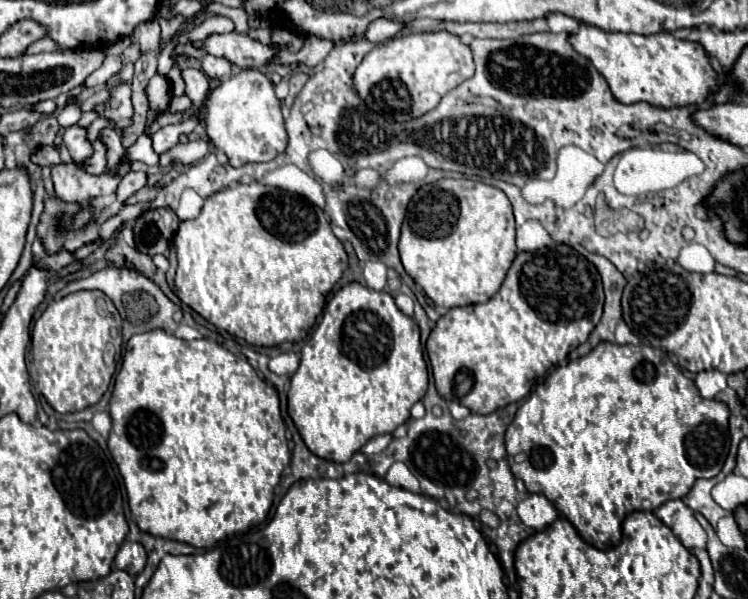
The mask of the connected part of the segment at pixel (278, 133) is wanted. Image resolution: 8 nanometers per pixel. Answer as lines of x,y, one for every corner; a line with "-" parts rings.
244,69
238,75
224,79
208,95
204,123
206,123
208,139
214,143
214,147
218,151
224,151
228,155
230,165
236,165
236,167
240,167
244,163
252,163
252,161
272,161
276,155
280,155
286,149
286,143
288,143
288,133
284,129
280,99
276,97
274,83
264,73
260,73
258,69

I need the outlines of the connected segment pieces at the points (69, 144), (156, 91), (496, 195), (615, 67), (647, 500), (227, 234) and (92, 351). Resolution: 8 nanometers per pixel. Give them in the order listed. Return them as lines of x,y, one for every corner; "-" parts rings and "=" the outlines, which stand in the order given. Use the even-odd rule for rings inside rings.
72,125
64,131
62,135
62,141
72,157
72,161
78,165
78,167
86,167
88,159
92,157
94,149
92,149
92,143
88,141
86,137
86,129
80,127
80,125
=
162,75
152,77
152,81
148,83
148,97
150,97
150,113
148,113
148,123
156,119
156,115
164,113
170,105
172,99
172,91
170,91
170,83
168,79
164,79
=
442,179
418,189
408,205
402,225
400,259
406,273
426,295
444,309
486,303
502,285
506,271
516,257
516,231
512,205
504,191
472,179
=
584,21
578,23
578,33
568,35
570,45
596,65
602,77
610,83
612,95
620,103
648,101
660,107
698,105
706,95
716,93
720,79
710,67
708,55
700,43
676,39
668,31
654,35
636,33
608,33
=
600,343
596,345
588,355
570,361
568,365
556,367
544,383
540,383
530,397
518,407
514,421
506,429
506,451
508,451
508,463
514,473
514,477
522,479
526,489
530,493
540,493
548,497
556,509
572,521
572,525
578,529
580,537
594,545
596,549
612,549
620,543
620,527
622,521
628,513
632,511
654,511
658,509
664,501
670,499
682,499
694,485
696,479
712,479
722,471
726,453
728,453
728,417
730,409
722,401
714,399
702,399
698,393
698,387
694,385
692,379
688,379
666,355
662,349
654,349
650,345
616,345
616,343
-
518,453
526,453
528,459
522,463
516,463
514,457
=
238,183
236,187
210,195
196,219
180,223
174,247
178,257
174,287
180,301
212,325
258,347
274,347
284,341
304,339
322,313
326,295
342,277
346,269
344,259
348,259
320,207
300,195
260,183
=
78,291
46,307
32,329
30,375
37,375
36,390
58,413
82,411
100,401
106,393
112,369
104,365
104,349
110,343
112,317
100,315
98,291

